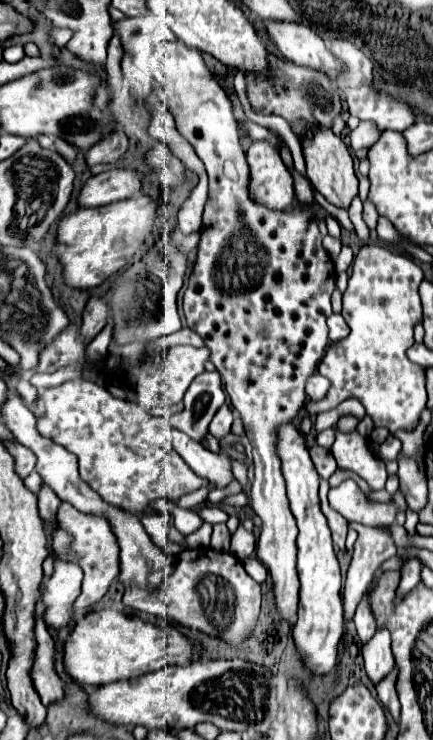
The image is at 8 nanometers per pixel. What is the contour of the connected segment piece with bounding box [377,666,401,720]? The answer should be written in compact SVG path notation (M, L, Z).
M395 666L395 668L391 670L391 674L389 674L389 676L385 676L385 678L381 678L381 682L377 684L379 700L381 700L381 702L391 710L391 714L393 714L393 718L395 718L395 720L399 718L399 708L401 708L399 698L397 698L397 688L395 688L397 674L399 674L399 670L397 670L397 666Z

